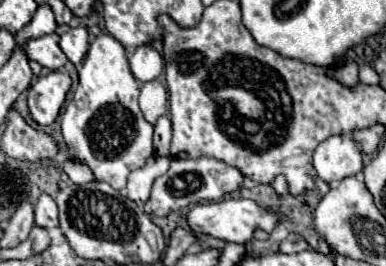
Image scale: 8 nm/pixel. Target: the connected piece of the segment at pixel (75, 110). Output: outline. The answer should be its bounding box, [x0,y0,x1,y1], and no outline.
[61,32,153,190]

